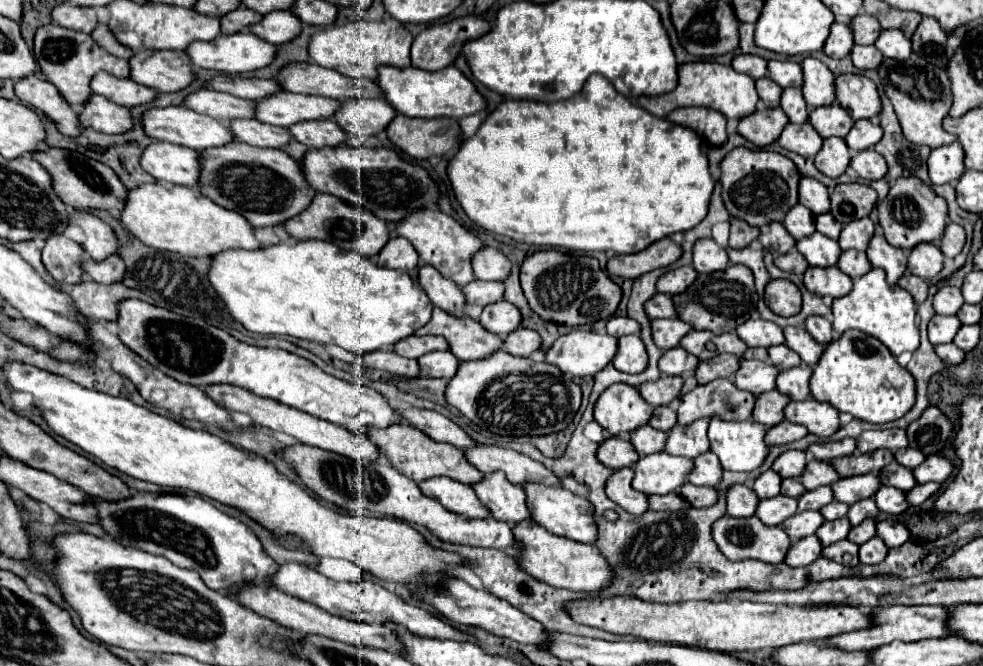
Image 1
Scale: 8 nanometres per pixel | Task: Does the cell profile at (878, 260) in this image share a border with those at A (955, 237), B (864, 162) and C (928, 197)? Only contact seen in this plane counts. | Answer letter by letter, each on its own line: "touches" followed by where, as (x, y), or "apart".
A: apart
B: apart
C: touches (893, 245)

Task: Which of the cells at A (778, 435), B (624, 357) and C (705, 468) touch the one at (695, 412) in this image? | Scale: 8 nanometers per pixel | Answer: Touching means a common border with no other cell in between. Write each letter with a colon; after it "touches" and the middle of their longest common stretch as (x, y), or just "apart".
A: apart
B: apart
C: apart

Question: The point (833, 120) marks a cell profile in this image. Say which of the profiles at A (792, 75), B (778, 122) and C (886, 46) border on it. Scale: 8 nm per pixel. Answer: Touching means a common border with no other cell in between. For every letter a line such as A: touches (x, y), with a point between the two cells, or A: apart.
A: apart
B: apart
C: apart

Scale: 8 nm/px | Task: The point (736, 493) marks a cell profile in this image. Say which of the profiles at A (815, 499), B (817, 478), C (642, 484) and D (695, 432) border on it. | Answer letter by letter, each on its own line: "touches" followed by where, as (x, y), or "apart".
A: apart
B: apart
C: apart
D: apart

